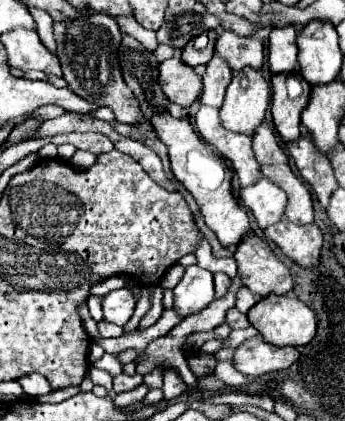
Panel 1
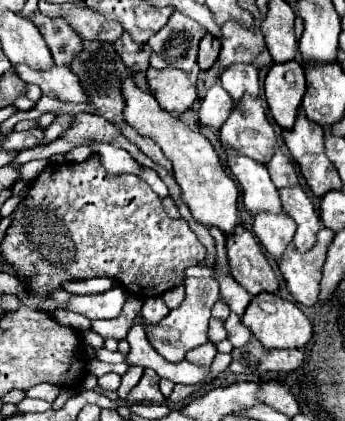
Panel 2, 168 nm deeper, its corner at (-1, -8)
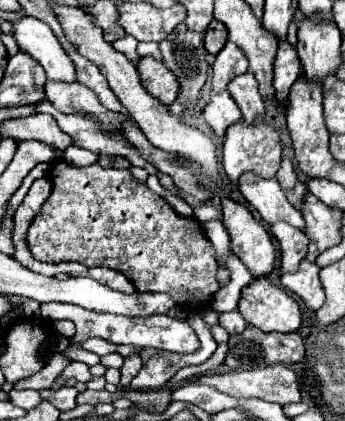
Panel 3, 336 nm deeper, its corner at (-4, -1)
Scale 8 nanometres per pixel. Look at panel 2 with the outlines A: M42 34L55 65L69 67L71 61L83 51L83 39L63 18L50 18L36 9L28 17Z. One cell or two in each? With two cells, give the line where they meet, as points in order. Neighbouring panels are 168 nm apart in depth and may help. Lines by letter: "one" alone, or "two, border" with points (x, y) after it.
A: one

